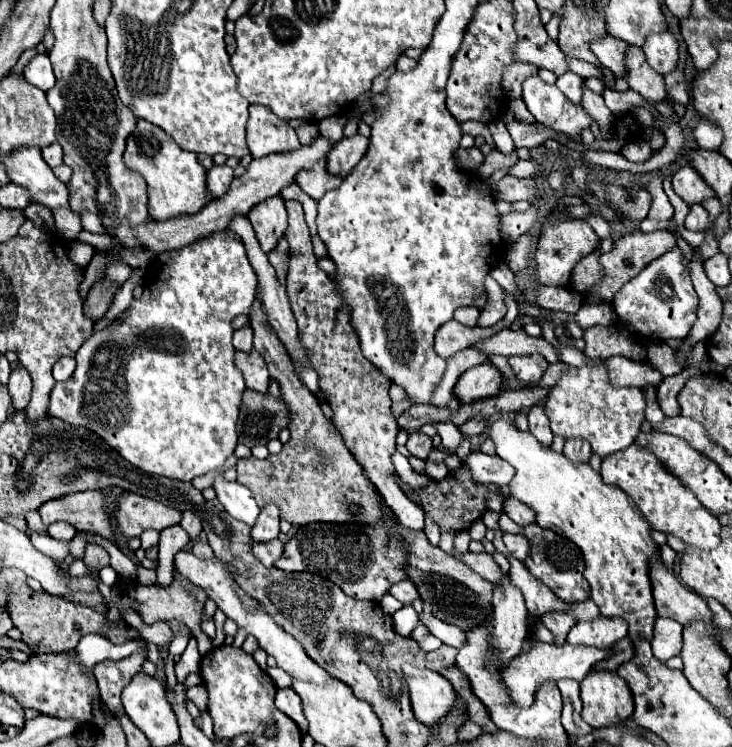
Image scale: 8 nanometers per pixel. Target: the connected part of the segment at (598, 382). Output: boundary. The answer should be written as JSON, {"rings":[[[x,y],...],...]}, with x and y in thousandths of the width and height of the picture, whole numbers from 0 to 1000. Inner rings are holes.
{"rings":[[[821,482],[821,490],[796,490],[796,493],[783,493],[777,490],[766,509],[753,519],[753,527],[747,530],[745,538],[745,554],[753,562],[753,576],[758,584],[766,584],[769,589],[775,586],[794,586],[807,594],[807,602],[829,613],[846,602],[854,602],[862,597],[873,581],[873,570],[881,562],[881,533],[876,519],[837,519],[829,506],[829,487]]]}

